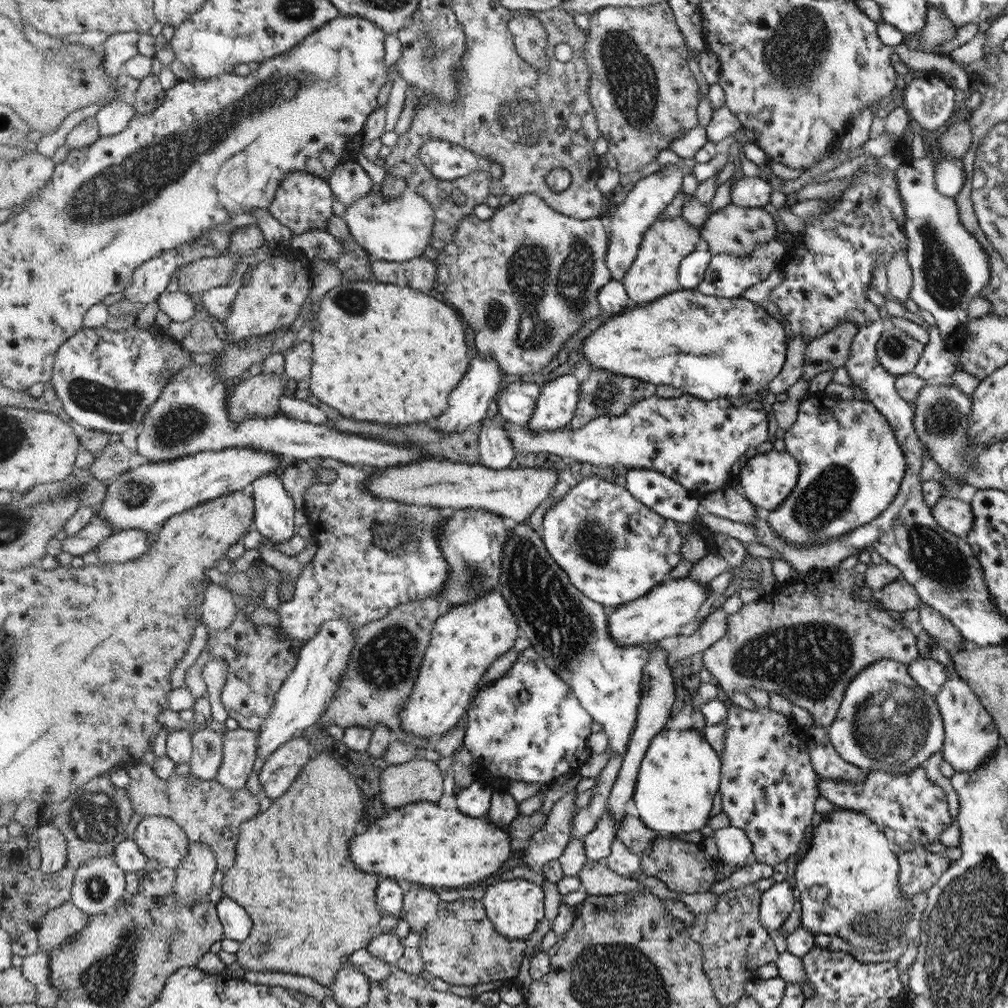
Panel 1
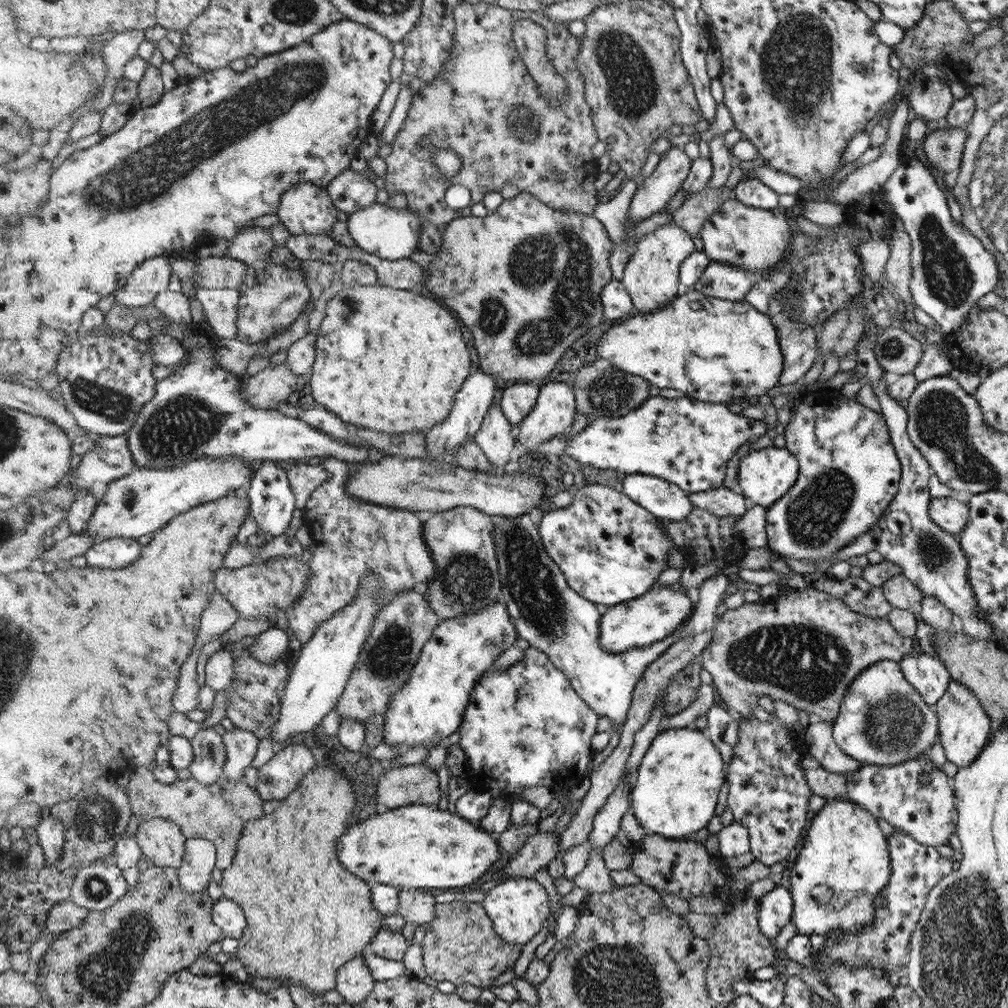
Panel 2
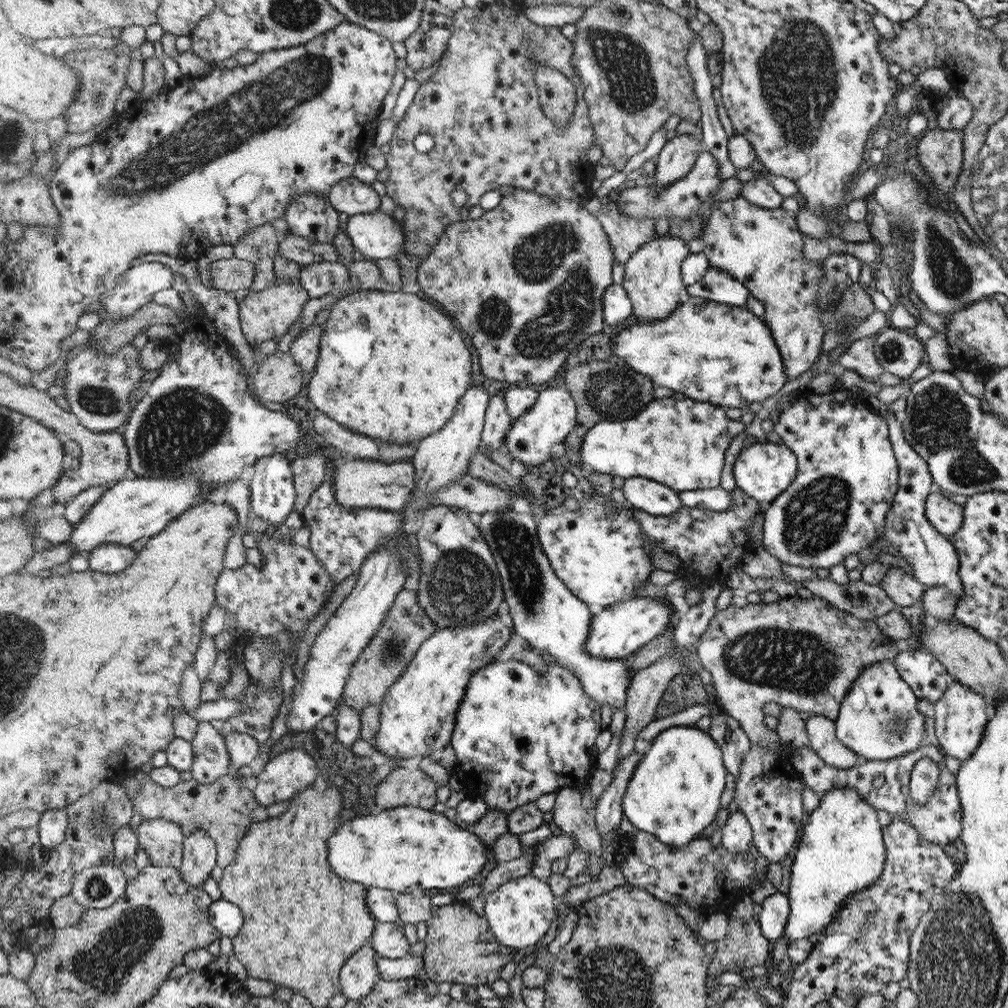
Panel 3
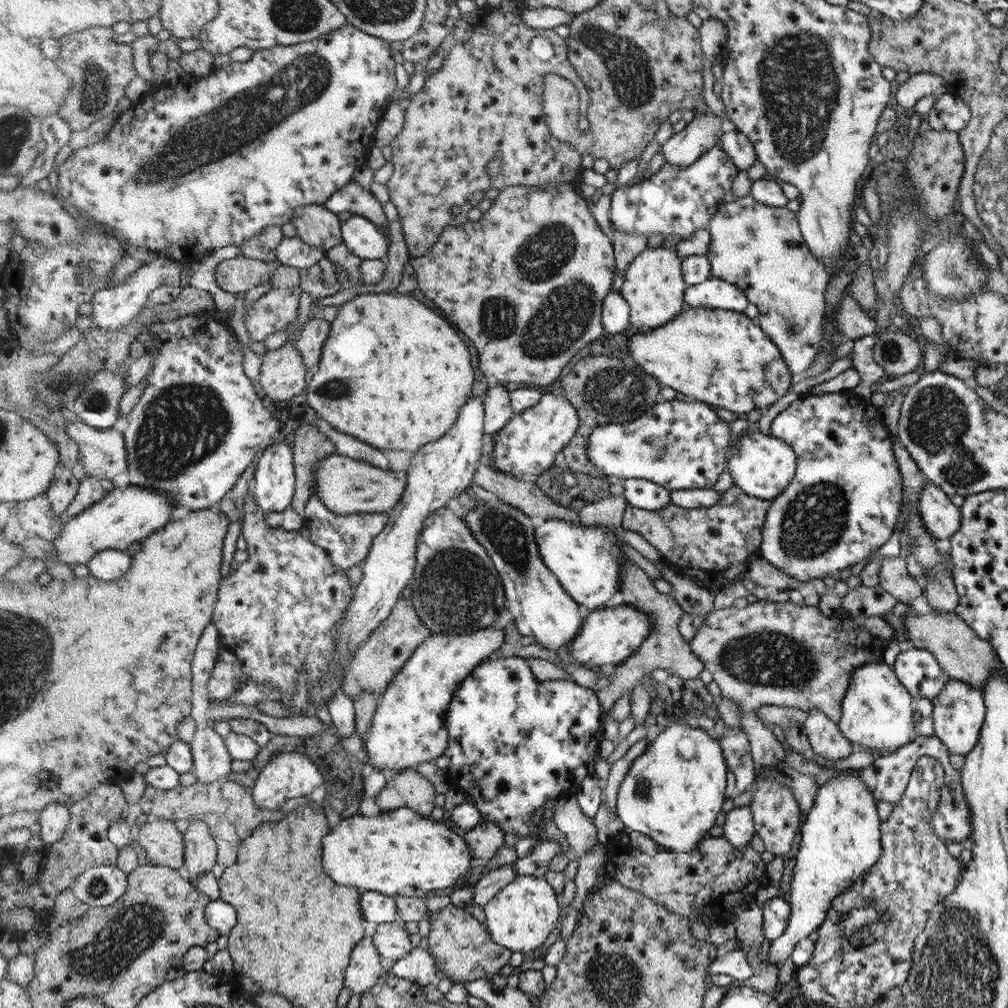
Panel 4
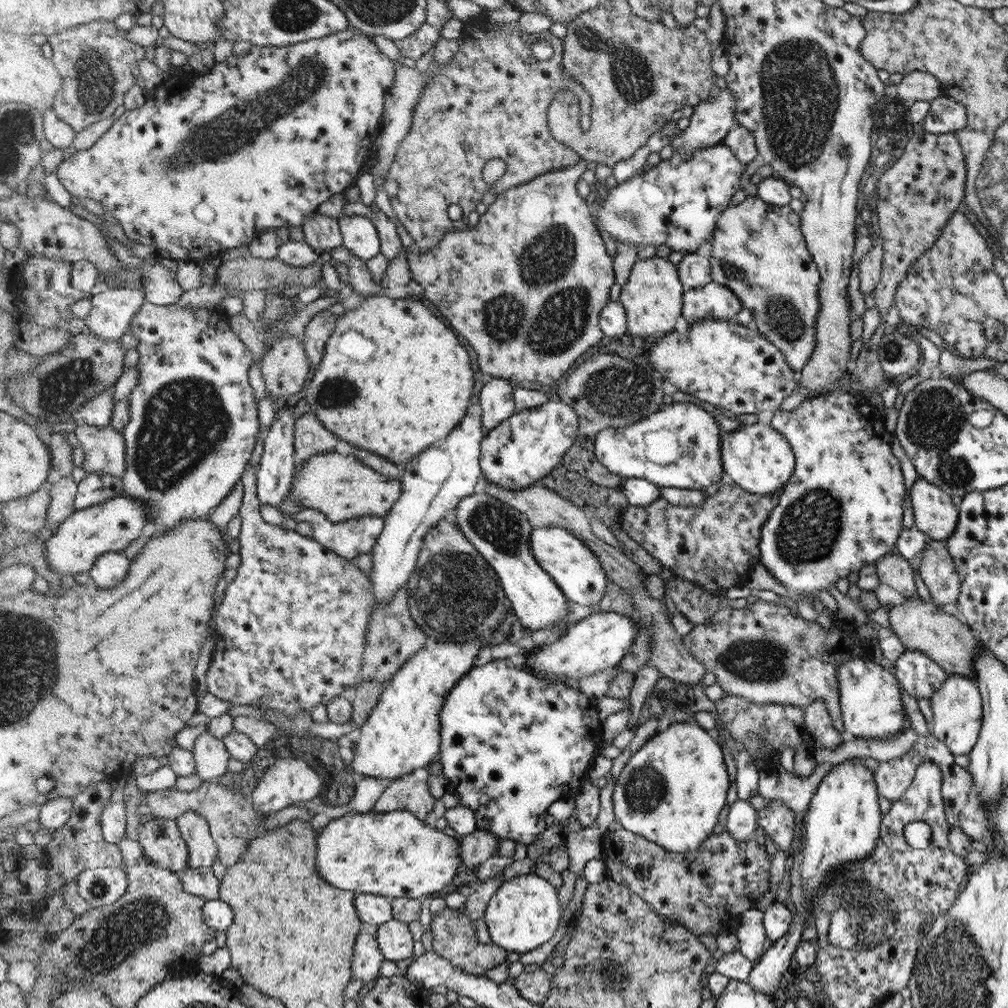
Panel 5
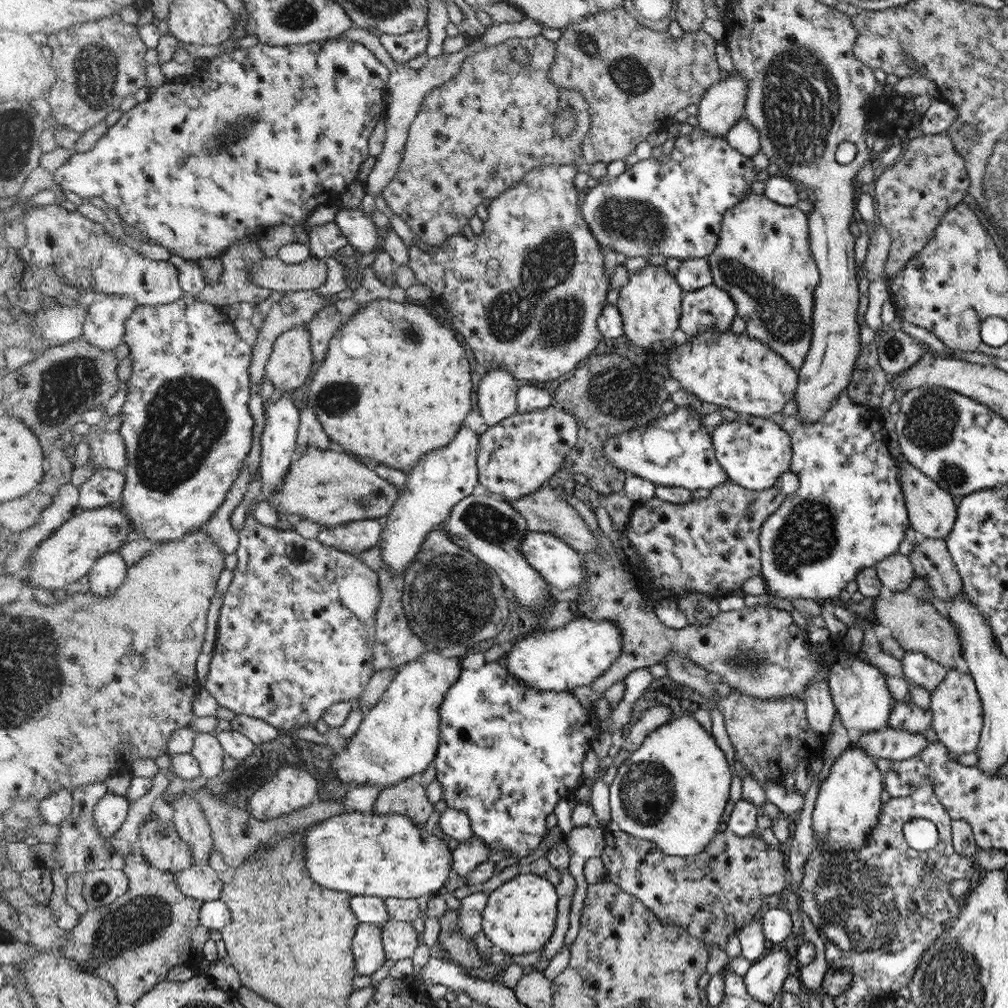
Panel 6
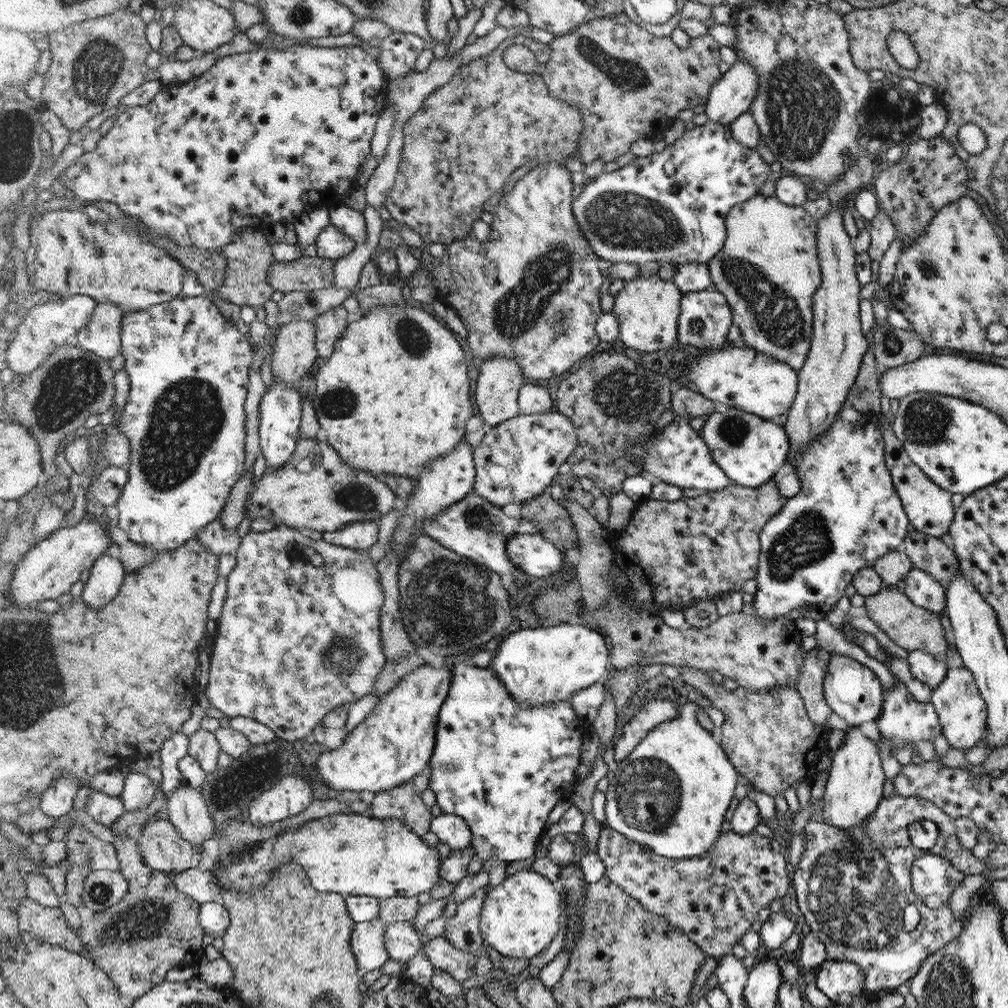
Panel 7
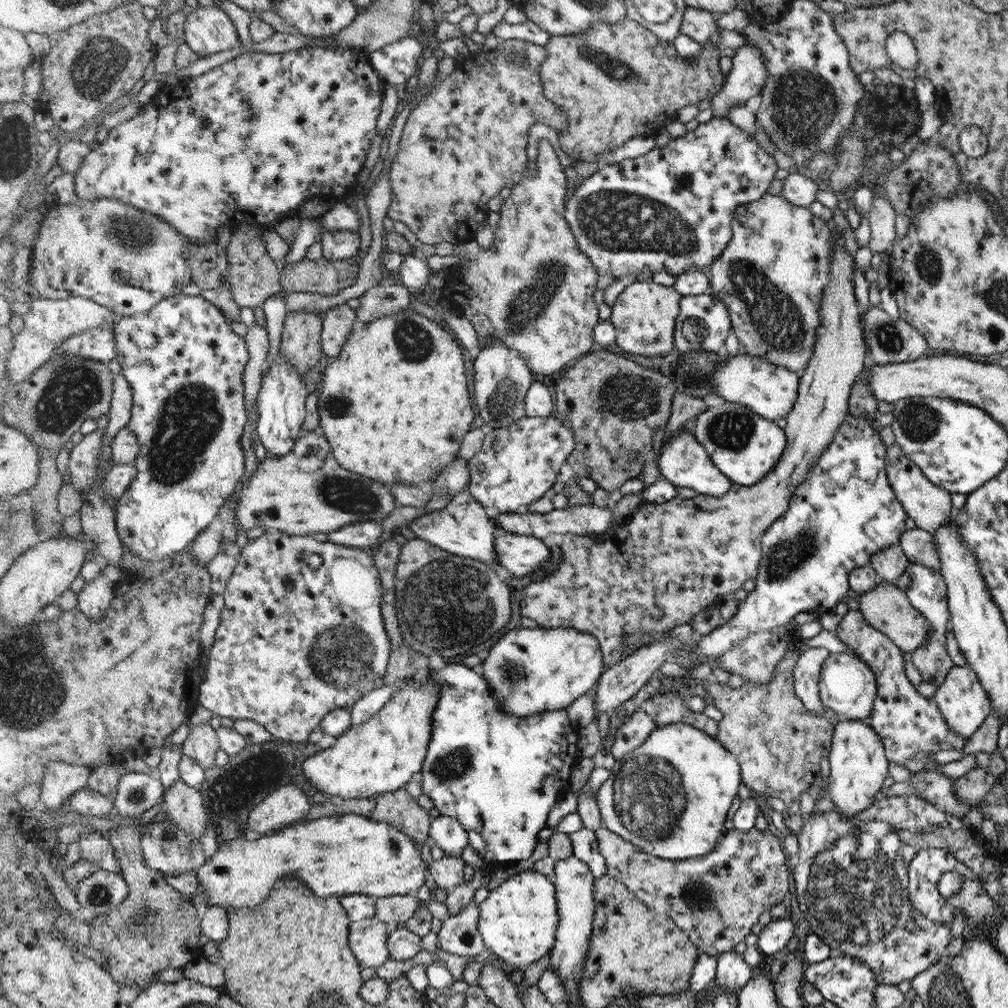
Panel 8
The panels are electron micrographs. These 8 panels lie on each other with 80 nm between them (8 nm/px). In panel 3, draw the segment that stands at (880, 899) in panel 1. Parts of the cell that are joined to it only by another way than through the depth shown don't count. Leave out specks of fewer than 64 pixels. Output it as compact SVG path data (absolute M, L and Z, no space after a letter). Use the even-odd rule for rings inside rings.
M836 788L820 796L820 806L809 814L808 823L804 824L804 834L800 838L800 846L794 854L791 878L785 891L790 897L791 912L787 929L783 936L790 942L798 939L818 936L832 924L841 905L847 902L847 898L855 892L871 887L876 879L884 872L884 864L887 863L887 850L884 850L882 842L882 830L876 818L876 812L871 804L868 804L860 793L852 788Z

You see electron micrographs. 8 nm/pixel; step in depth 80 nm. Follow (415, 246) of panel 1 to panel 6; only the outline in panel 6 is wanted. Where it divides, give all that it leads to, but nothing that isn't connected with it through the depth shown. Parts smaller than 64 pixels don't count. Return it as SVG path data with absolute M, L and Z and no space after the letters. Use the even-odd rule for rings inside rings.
M340 208L333 220L346 237L350 246L360 254L368 254L376 248L380 229L361 208Z

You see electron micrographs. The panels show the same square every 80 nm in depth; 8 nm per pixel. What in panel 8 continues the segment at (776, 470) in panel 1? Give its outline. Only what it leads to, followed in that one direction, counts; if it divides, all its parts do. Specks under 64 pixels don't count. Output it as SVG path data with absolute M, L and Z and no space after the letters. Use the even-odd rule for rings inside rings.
M728 401L708 407L699 414L693 432L707 450L708 457L718 465L720 472L732 477L736 484L749 487L769 477L783 456L788 442L785 430L774 421L752 412L752 409L743 404Z

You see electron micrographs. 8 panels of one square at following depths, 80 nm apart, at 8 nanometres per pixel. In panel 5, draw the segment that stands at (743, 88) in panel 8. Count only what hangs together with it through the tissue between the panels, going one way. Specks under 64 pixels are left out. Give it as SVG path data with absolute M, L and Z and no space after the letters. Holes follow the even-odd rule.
M730 87L714 89L710 100L700 101L695 106L691 125L671 142L674 153L691 155L696 149L720 143L733 128L737 98Z

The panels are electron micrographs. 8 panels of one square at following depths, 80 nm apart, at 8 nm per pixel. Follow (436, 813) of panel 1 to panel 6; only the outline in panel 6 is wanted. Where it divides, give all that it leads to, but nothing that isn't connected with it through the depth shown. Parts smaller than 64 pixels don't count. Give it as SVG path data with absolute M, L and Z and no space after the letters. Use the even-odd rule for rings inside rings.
M344 812L312 825L308 832L301 833L306 848L307 864L312 866L312 876L320 880L320 886L338 890L351 896L366 895L380 898L418 898L432 895L444 887L453 867L454 853L447 840L428 834L423 827L416 826L412 818L404 814L363 816L358 812Z

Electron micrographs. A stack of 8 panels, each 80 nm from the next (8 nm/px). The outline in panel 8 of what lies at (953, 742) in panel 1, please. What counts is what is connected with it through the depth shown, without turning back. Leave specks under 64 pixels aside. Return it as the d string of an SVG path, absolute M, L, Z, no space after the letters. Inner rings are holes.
M968 666L952 667L945 682L938 686L933 699L939 705L940 712L943 713L951 730L960 733L966 740L980 728L991 710L987 689L983 687L979 675Z

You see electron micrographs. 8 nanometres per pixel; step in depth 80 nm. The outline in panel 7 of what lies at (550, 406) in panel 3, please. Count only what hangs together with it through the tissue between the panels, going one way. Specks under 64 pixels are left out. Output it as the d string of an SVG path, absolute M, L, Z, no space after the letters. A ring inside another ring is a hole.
M556 410L544 414L520 414L510 420L505 420L486 432L481 444L474 449L475 492L494 506L500 507L536 498L546 492L555 482L558 467L570 459L578 445L578 429L567 416Z

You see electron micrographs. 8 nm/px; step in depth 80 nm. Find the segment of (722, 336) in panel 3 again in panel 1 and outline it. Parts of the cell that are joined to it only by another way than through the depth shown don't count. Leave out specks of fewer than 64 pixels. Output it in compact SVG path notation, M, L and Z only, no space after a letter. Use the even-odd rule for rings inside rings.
M683 288L680 291L661 296L661 298L653 300L653 302L647 302L640 307L636 305L633 310L626 310L622 314L616 314L614 317L608 318L595 332L592 332L590 336L582 341L580 348L585 360L589 362L586 363L586 368L608 370L608 372L618 374L618 376L630 376L638 380L644 380L645 383L654 384L656 387L658 385L670 385L677 390L681 388L684 393L700 397L702 400L716 400L717 398L725 398L725 396L739 397L746 400L760 394L783 371L784 366L786 366L786 359L788 358L788 337L780 322L768 314L765 304L756 304L743 296L736 298L708 296L697 288Z

